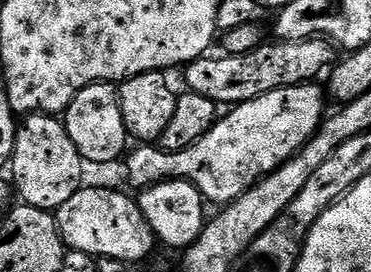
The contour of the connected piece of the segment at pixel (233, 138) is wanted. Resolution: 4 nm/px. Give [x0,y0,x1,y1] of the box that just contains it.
[124,84,327,203]

